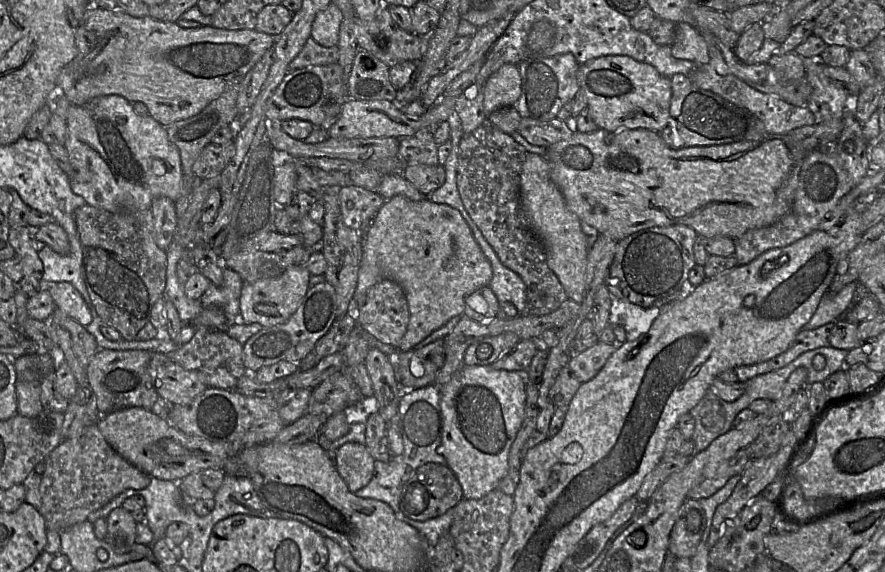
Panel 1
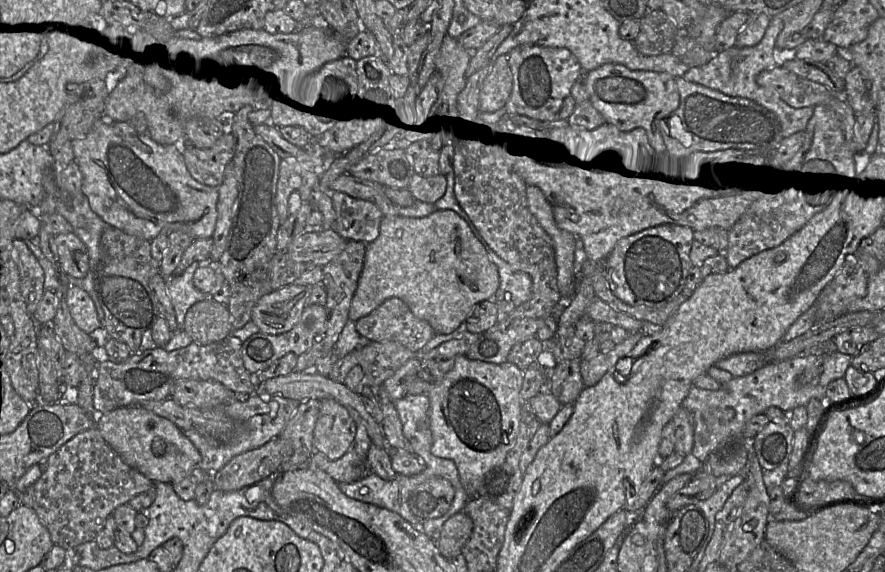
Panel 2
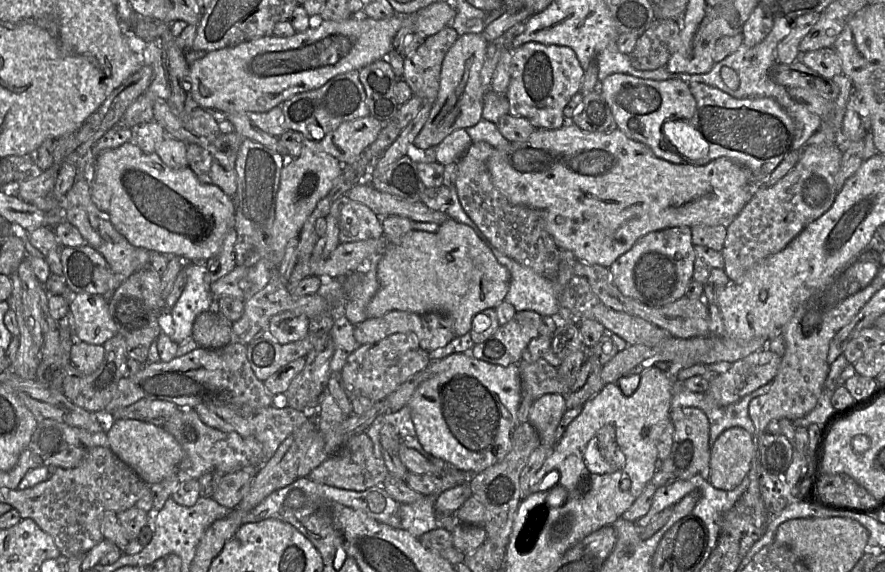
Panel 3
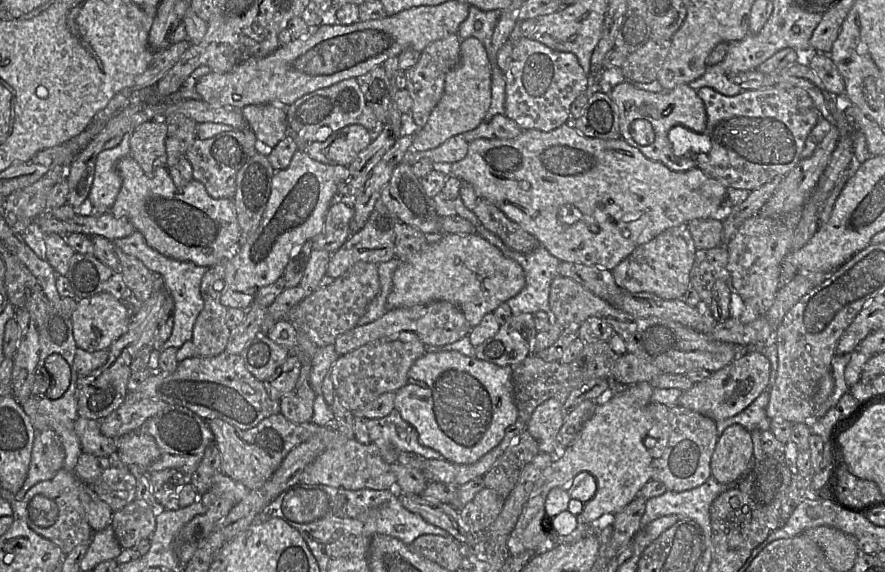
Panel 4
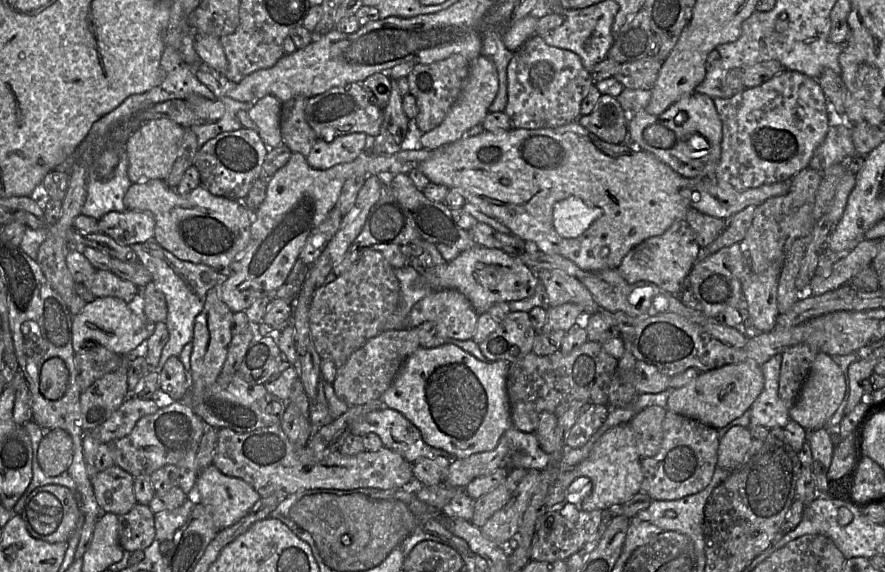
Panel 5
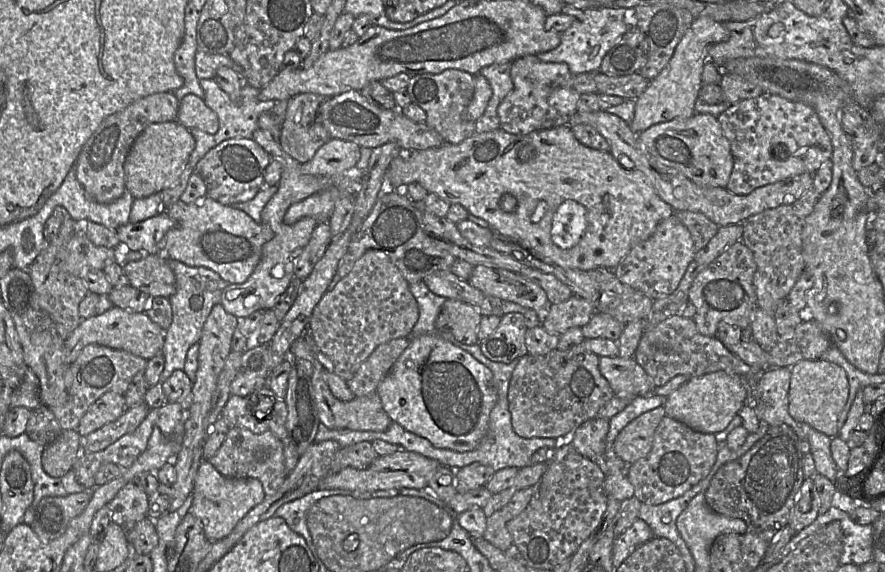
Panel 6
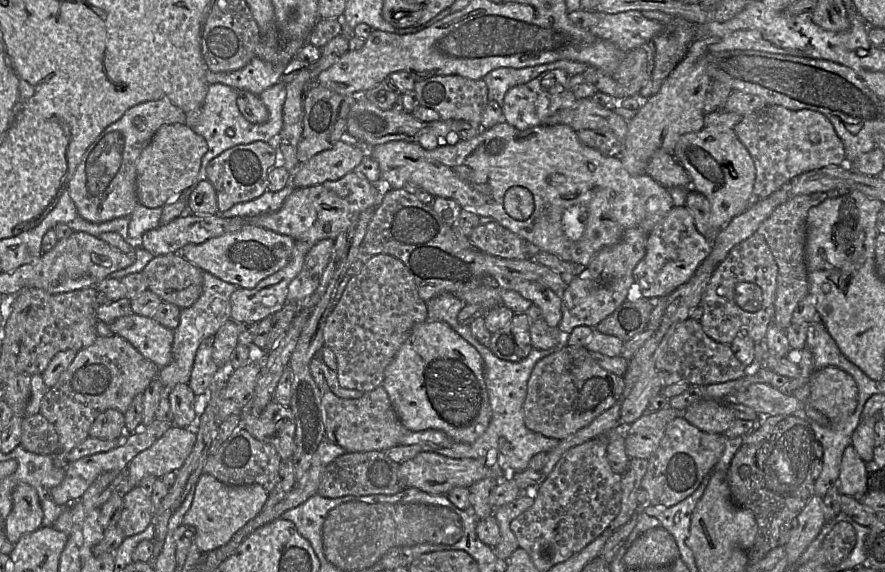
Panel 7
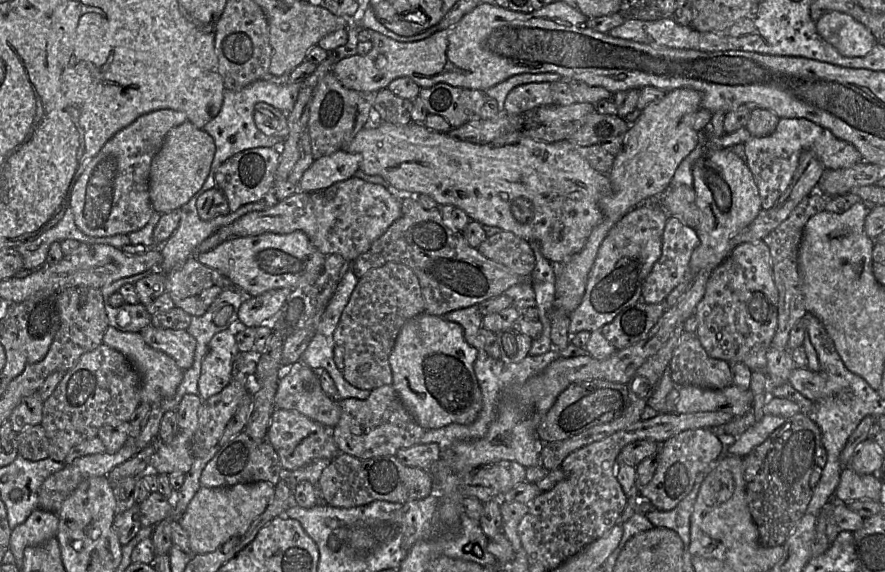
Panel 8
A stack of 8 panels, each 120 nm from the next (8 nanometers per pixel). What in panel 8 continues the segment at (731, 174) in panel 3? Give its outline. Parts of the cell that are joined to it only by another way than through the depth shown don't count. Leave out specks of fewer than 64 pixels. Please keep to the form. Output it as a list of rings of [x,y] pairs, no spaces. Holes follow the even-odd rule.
[[[372,114],[369,125],[343,150],[360,154],[359,169],[368,175],[381,176],[399,191],[399,197],[415,198],[414,194],[426,194],[438,205],[454,205],[482,225],[499,227],[527,242],[538,242],[542,255],[554,265],[561,265],[582,250],[593,228],[601,221],[600,200],[612,193],[608,174],[593,169],[566,139],[544,142],[520,133],[509,133],[486,144],[475,144],[431,130],[423,123],[398,125],[381,121]],[[519,197],[527,198],[533,208],[531,220],[525,223],[518,222],[511,212],[512,202]]]

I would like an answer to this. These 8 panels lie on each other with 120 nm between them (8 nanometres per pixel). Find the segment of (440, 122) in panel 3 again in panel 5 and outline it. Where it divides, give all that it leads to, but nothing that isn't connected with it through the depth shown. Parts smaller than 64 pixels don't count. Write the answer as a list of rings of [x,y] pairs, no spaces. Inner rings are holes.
[[[482,54],[470,61],[469,74],[464,82],[461,94],[451,107],[440,125],[425,132],[420,138],[424,149],[435,150],[461,139],[466,131],[476,125],[482,125],[488,108],[492,104],[498,90],[498,78],[495,66]]]

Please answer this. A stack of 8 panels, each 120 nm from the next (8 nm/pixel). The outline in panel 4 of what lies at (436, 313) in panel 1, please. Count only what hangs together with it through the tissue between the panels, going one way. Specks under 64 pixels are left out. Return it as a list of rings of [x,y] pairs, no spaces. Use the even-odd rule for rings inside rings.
[[[443,233],[438,242],[427,243],[426,247],[415,256],[400,262],[392,277],[392,289],[387,297],[387,309],[445,300],[458,306],[473,328],[480,323],[484,315],[493,312],[500,304],[517,295],[524,286],[525,274],[521,265],[503,255],[497,247],[479,234]]]

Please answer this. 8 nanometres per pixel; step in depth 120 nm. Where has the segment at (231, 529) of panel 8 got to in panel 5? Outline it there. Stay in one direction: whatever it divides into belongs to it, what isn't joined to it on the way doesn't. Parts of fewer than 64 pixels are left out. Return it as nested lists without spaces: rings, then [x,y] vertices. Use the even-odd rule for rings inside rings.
[[[212,464],[198,474],[193,496],[209,507],[218,530],[236,523],[261,498],[250,484],[222,474]]]

